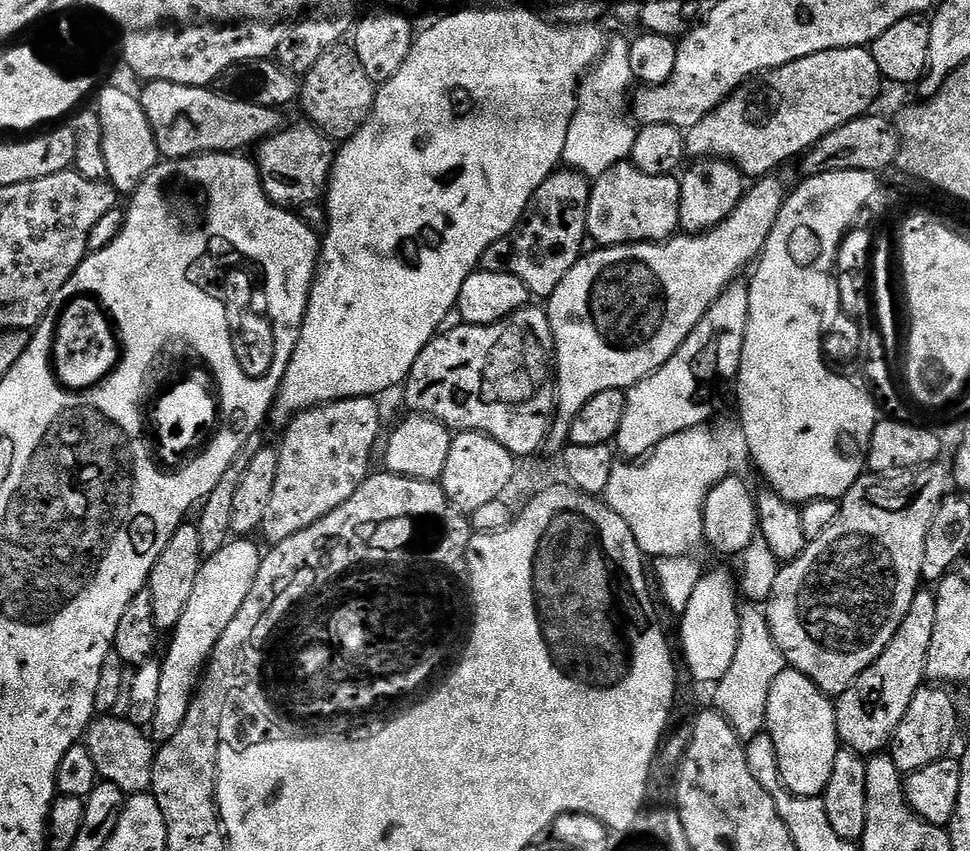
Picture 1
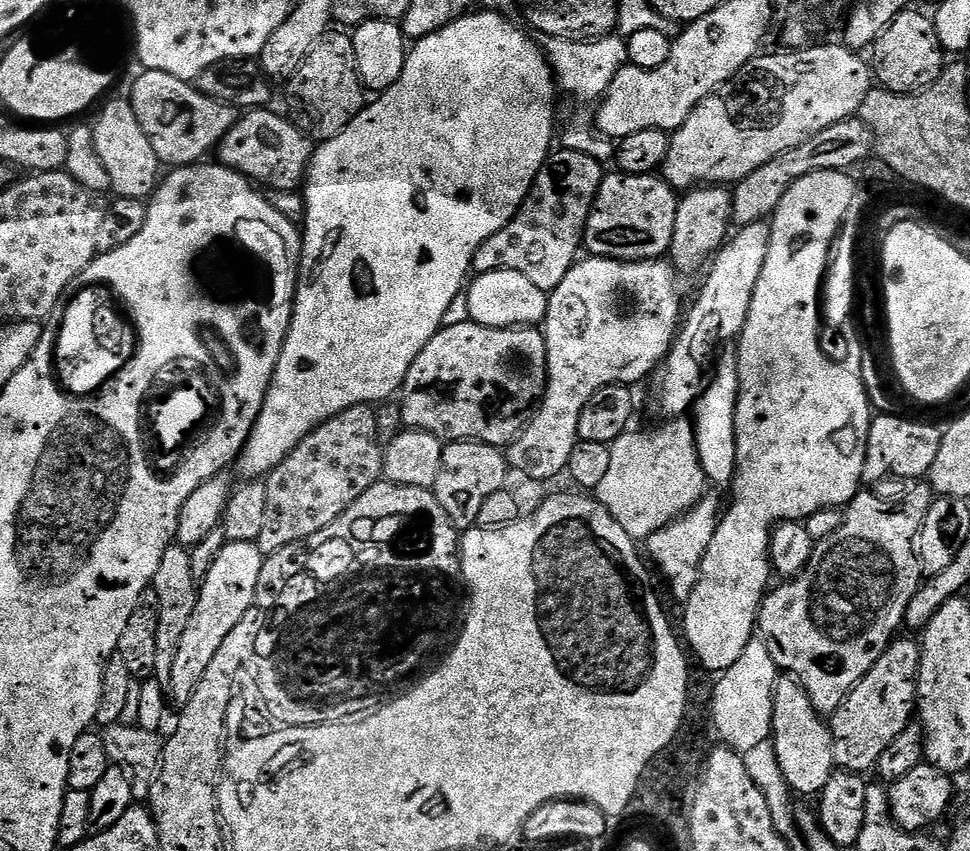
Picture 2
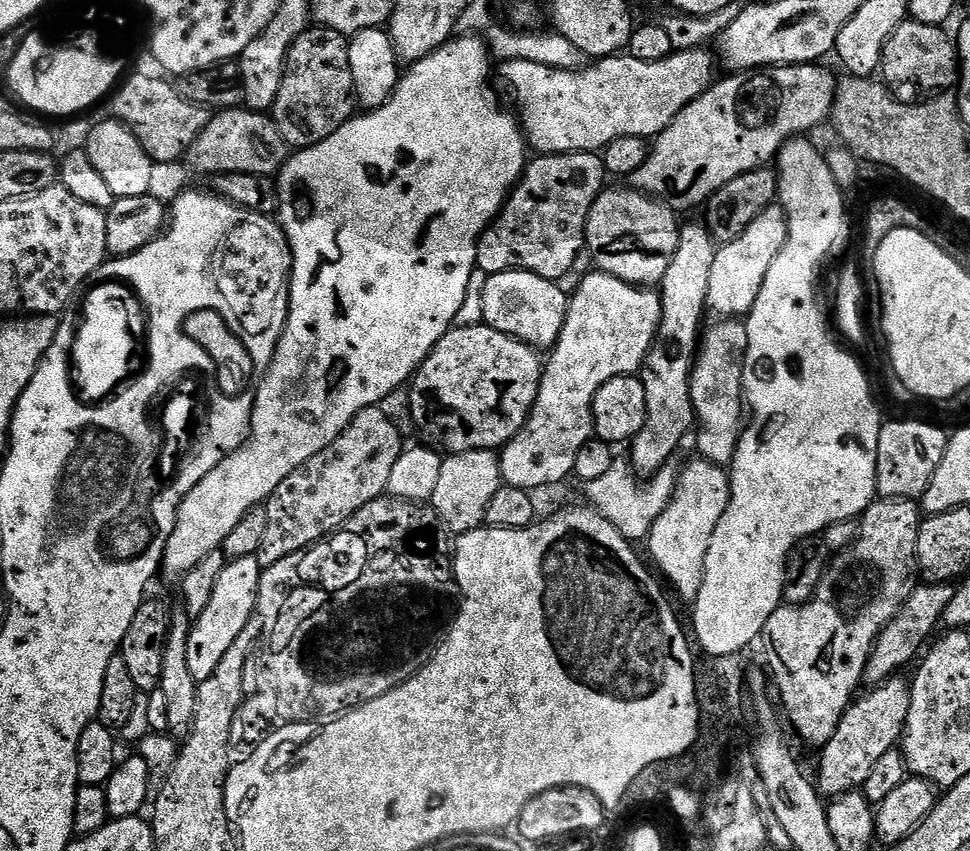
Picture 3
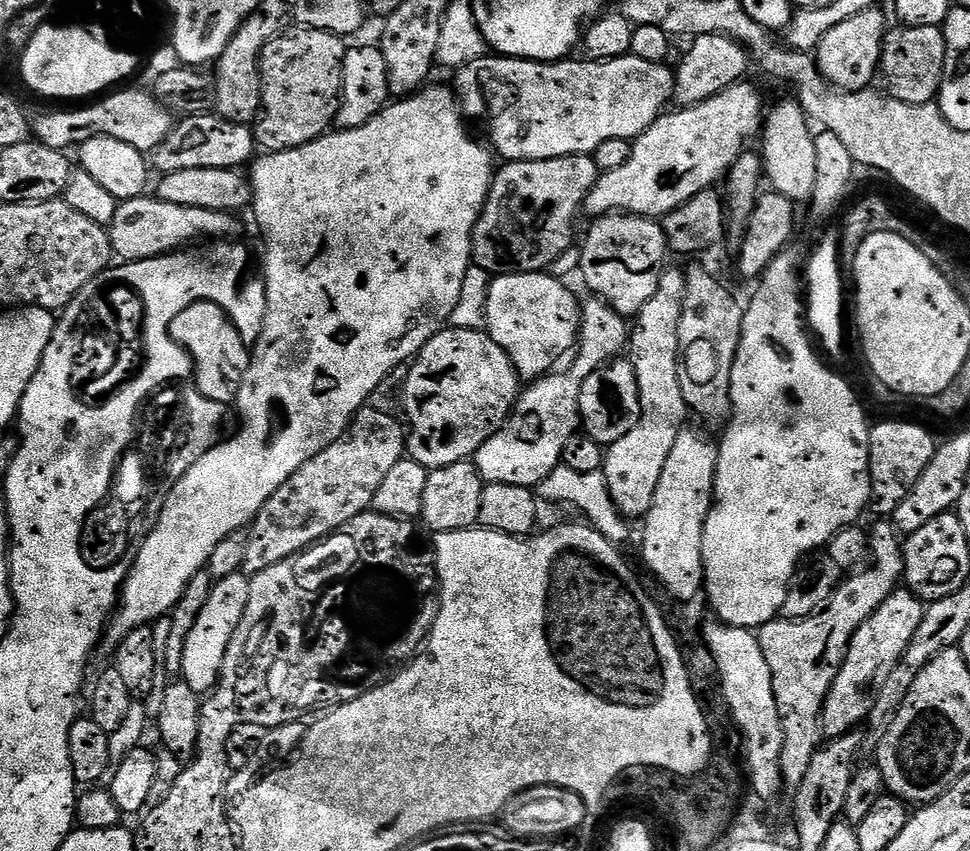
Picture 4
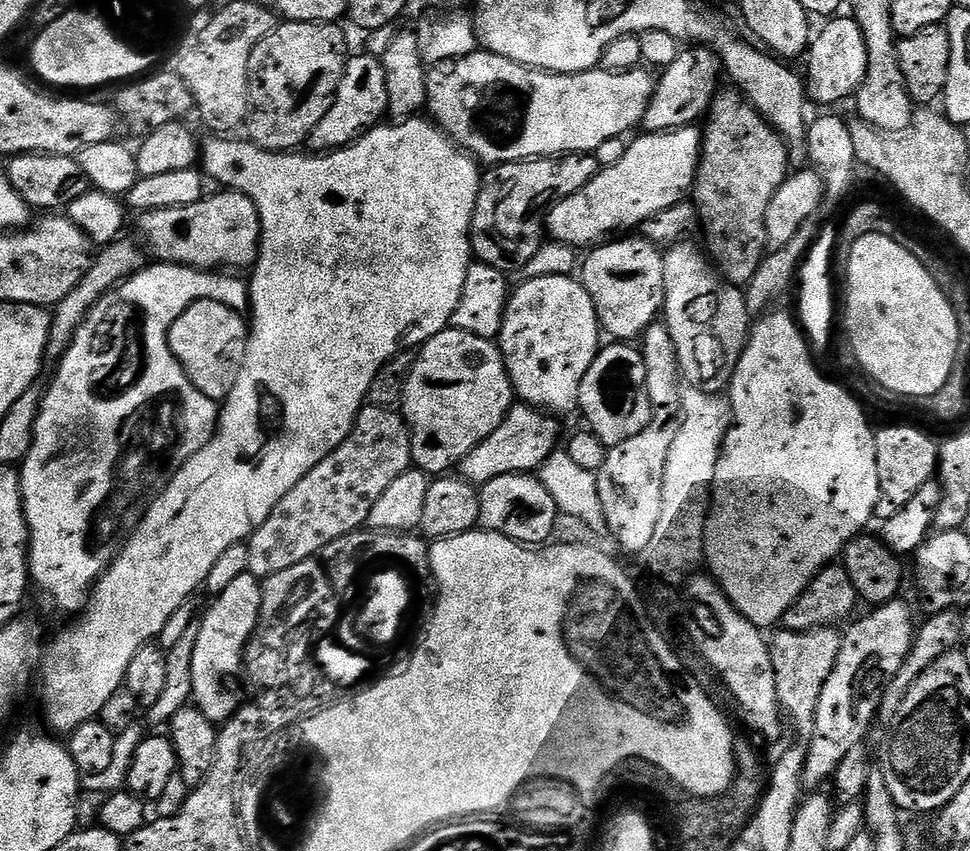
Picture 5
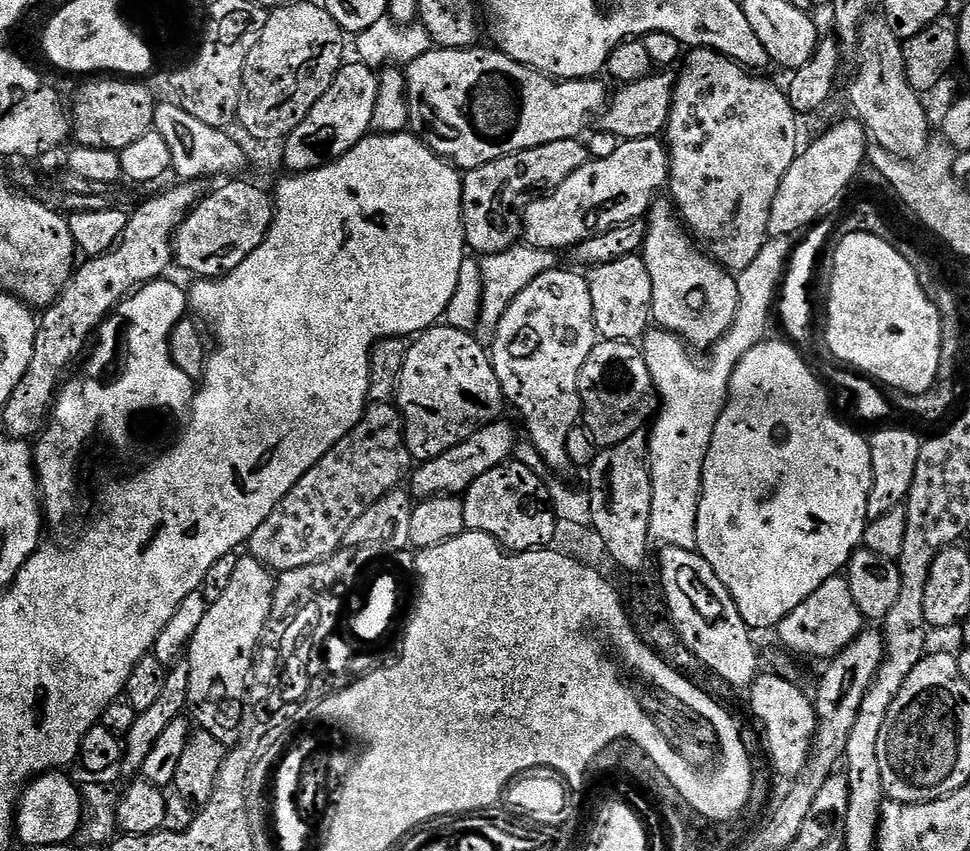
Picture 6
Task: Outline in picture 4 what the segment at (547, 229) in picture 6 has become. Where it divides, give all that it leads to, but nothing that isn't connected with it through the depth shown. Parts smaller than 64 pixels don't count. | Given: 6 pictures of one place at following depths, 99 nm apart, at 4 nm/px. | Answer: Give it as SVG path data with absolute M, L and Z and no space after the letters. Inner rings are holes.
M749 82L732 84L717 96L711 96L706 102L696 104L692 108L680 108L676 112L656 119L655 123L637 136L632 144L632 153L625 165L618 170L603 173L597 180L590 194L584 199L583 211L589 212L589 217L606 216L609 214L631 214L662 218L667 212L673 212L678 206L690 202L694 194L709 191L716 183L723 181L734 162L743 156L752 139L761 135L766 123L766 104L764 96Z

